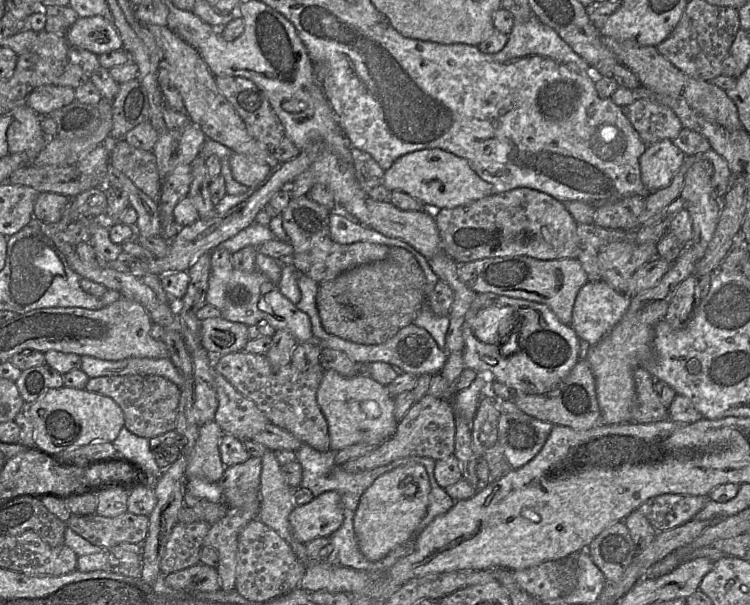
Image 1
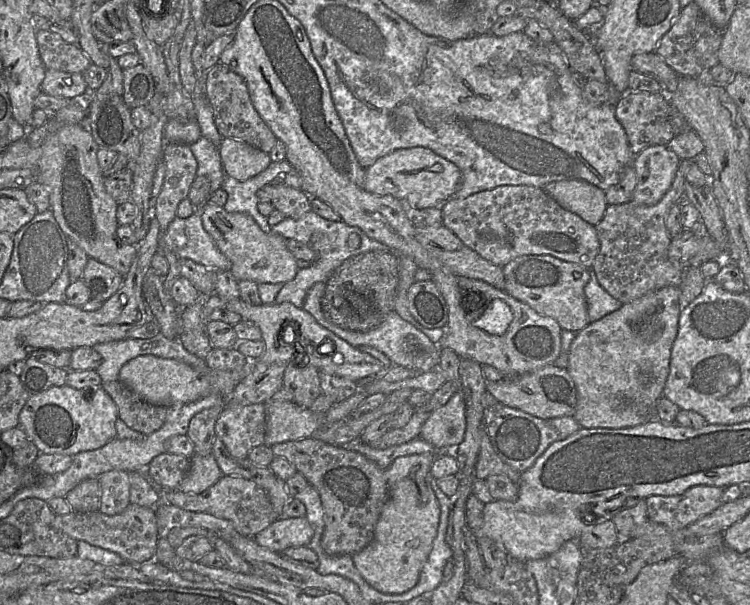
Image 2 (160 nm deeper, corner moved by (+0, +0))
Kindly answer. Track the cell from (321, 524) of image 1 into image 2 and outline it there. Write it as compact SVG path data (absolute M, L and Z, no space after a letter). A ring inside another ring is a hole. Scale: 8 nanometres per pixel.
M307 517L278 518L254 537L255 542L272 551L281 551L299 546L308 546L314 529Z

